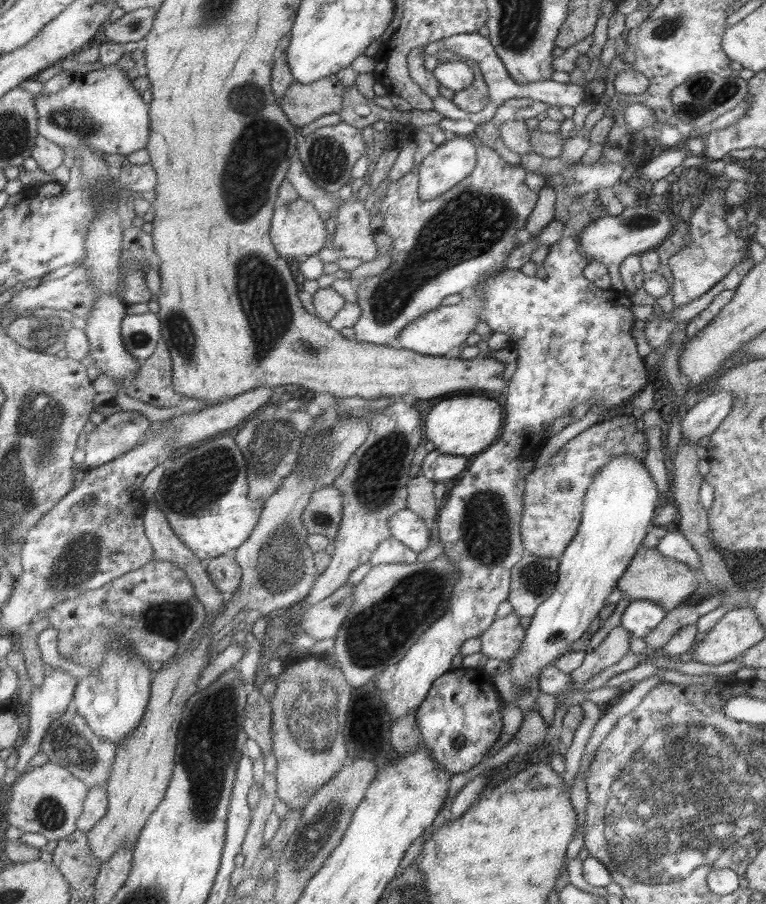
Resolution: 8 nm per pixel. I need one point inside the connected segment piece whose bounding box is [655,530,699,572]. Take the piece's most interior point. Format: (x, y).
(674, 545)

